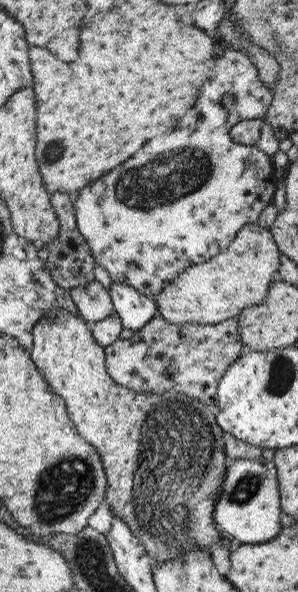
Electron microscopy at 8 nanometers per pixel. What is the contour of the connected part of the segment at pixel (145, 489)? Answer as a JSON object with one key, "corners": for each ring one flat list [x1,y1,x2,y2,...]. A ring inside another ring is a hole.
{"corners":[[64,309,55,310,51,312,44,320,36,323,36,326,32,330,33,341,30,350,28,351,30,361,34,363,34,367,38,369,38,373,42,375,42,379,48,383,48,387,52,387,52,391,56,395,62,397,66,405,66,413,68,418,76,429,76,432,88,445,92,445,96,451,98,451,98,457,100,457,100,463,104,469,104,475,106,475,106,491,103,499,106,500,111,513,116,515,118,519,122,519,128,529,132,531,132,535,138,538,138,541,142,543,146,554,150,557,151,561,168,561,168,559,174,559,190,549,210,549,212,543,223,539,220,533,214,529,214,522,212,519,212,513,214,512,214,503,218,500,220,495,220,485,222,485,222,479,224,479,224,473,226,473,226,467,229,460,224,455,223,447,223,431,220,430,214,422,215,406,206,406,198,402,198,399,192,397,186,397,186,395,180,395,176,391,164,391,164,393,134,393,129,389,124,389,120,385,116,385,110,375,106,371,106,363,104,363,103,348,97,345,92,337,91,331,85,325,85,321,82,320,77,313,70,314]]}

